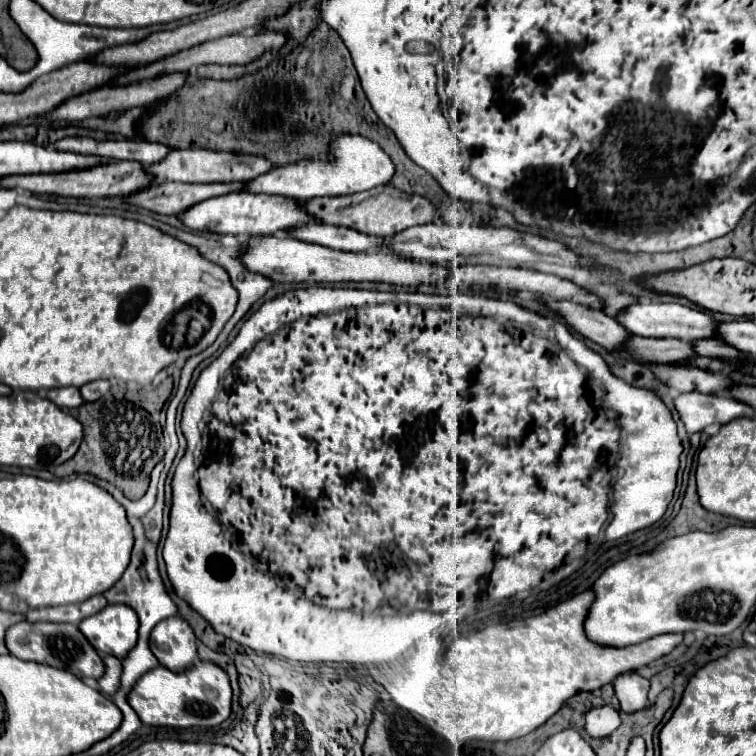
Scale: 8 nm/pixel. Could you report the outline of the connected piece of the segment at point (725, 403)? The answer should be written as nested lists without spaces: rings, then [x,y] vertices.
[[[698,391],[684,393],[674,401],[686,431],[698,433],[712,423],[728,423],[738,417],[754,417],[754,409],[730,395],[702,395]]]

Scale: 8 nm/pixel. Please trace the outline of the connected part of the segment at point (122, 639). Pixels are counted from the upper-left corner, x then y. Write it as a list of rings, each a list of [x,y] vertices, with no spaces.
[[[108,605],[104,611],[86,617],[80,631],[100,653],[124,659],[138,639],[138,617],[132,607]]]

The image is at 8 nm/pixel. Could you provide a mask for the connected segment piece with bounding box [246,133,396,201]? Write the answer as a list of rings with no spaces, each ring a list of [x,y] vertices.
[[[336,135],[330,149],[330,159],[312,159],[312,161],[296,161],[292,165],[274,167],[270,173],[264,173],[252,181],[248,181],[246,191],[250,193],[268,193],[292,197],[296,201],[312,199],[312,197],[338,197],[352,195],[360,191],[374,189],[378,185],[388,185],[396,173],[396,167],[388,153],[374,141],[362,135]]]

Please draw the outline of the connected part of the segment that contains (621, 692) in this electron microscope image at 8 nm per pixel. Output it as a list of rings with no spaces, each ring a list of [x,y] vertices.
[[[626,673],[614,681],[614,689],[624,713],[642,711],[648,705],[650,681],[638,673]]]

